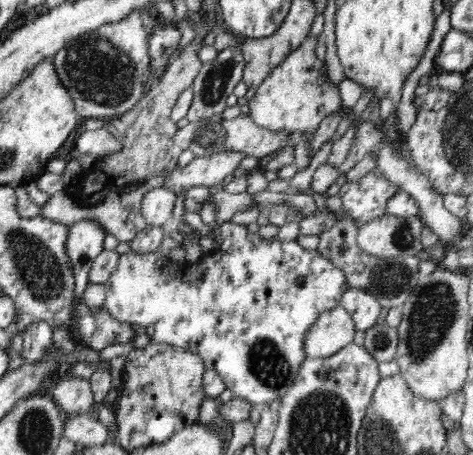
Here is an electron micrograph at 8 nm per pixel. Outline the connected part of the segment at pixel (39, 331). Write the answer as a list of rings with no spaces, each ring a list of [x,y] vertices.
[[[44,320],[32,322],[23,335],[23,347],[21,356],[26,362],[41,360],[47,349],[52,345],[52,326]]]

